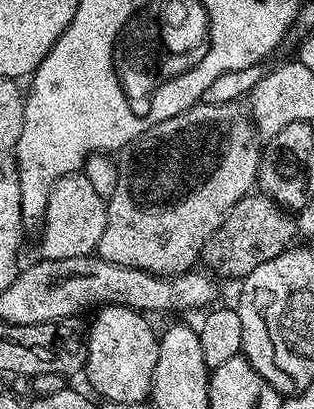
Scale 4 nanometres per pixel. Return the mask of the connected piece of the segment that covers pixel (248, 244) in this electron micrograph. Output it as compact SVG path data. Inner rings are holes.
M252 193L229 209L229 217L221 221L221 229L205 241L201 263L220 280L242 281L246 275L253 273L253 269L257 269L257 265L265 265L265 261L273 261L273 257L288 250L293 243L291 238L296 238L296 235L297 223L292 212L274 203L268 195Z

